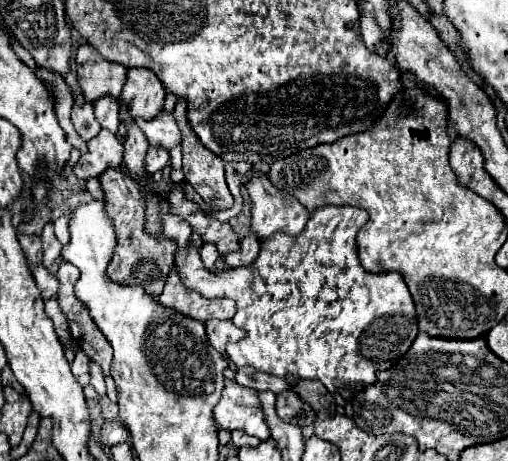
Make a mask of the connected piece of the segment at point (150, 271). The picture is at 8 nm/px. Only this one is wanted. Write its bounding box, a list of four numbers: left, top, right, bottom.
[99,169,175,297]

